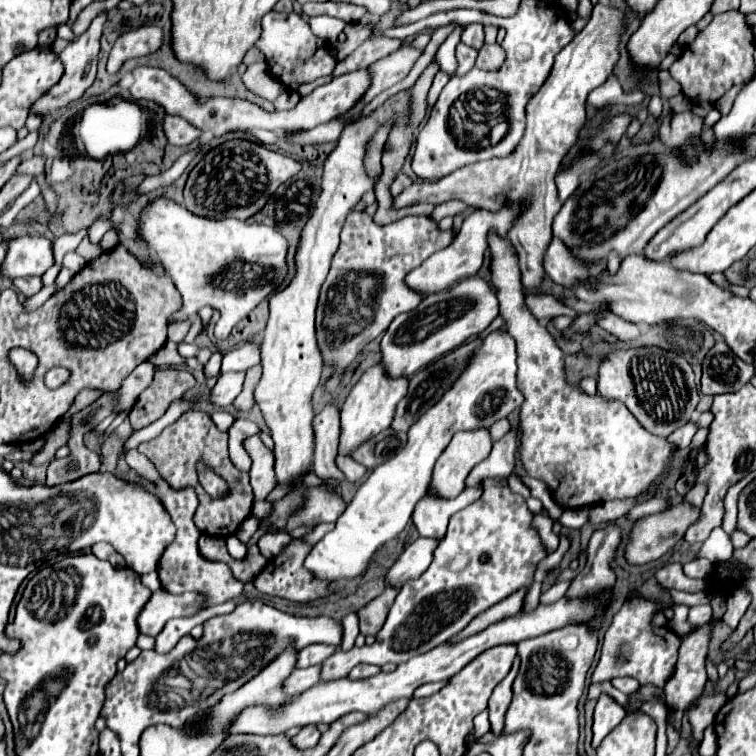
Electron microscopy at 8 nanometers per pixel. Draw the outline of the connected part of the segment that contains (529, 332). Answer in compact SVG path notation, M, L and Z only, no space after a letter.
M489 232L491 282L497 290L507 332L517 342L517 384L525 396L521 404L521 460L533 478L549 484L551 496L563 508L595 506L605 500L637 496L655 478L663 478L673 456L665 438L649 434L621 402L587 396L565 382L563 354L555 338L531 314L525 304L519 256L513 244Z

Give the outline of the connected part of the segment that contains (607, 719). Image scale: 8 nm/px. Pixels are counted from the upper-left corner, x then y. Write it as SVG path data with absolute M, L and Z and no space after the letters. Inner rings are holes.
M601 694L593 714L593 748L601 744L601 740L621 722L626 715L625 709L610 696Z

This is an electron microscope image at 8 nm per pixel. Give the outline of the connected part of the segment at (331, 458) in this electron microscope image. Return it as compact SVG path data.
M335 406L323 408L315 420L315 458L313 472L319 480L337 480L343 482L345 474L337 468L337 446L339 446L339 412Z

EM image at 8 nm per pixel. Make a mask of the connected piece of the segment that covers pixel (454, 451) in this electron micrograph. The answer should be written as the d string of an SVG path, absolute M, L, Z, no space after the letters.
M487 430L457 432L435 464L429 490L439 498L457 498L465 488L467 474L489 456L491 446Z

